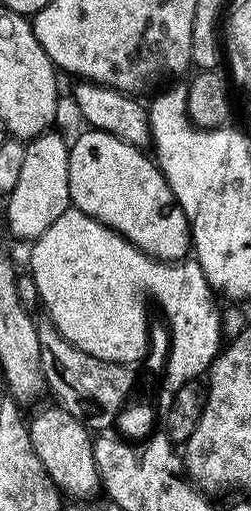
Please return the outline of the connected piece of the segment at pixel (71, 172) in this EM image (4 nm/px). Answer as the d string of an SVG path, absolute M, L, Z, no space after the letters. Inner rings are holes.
M89 128L83 131L75 142L69 143L68 188L71 207L100 220L100 224L112 228L148 256L158 258L162 262L183 261L189 255L186 253L189 250L191 253L192 250L190 221L186 219L184 208L176 200L166 175L159 170L157 161L151 155L149 158L139 147L128 144L108 132Z

